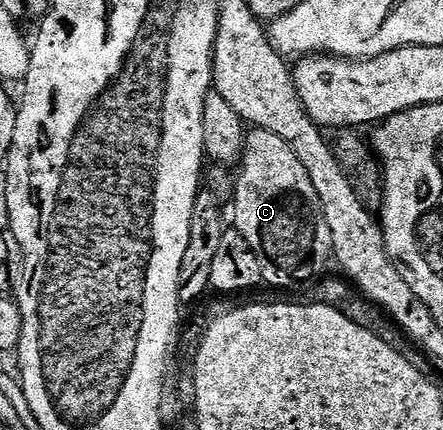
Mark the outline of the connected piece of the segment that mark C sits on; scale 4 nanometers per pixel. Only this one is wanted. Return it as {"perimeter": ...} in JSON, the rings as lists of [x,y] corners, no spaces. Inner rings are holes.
{"perimeter":[[[252,128],[247,133],[242,165],[243,170],[235,181],[233,227],[245,235],[245,243],[253,247],[261,263],[264,282],[276,290],[314,282],[324,272],[327,261],[329,265],[332,260],[331,236],[329,223],[325,223],[321,211],[321,199],[317,199],[313,183],[309,183],[309,171],[305,171],[301,159],[297,159],[297,151],[293,151],[281,135]]]}

